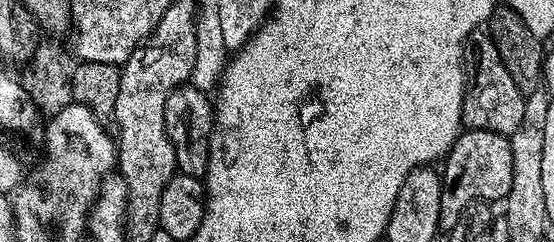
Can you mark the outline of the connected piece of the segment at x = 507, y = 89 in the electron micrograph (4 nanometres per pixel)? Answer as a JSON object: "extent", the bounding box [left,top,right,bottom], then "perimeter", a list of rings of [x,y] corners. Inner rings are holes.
{"extent":[463,29,525,137],"perimeter":[[[477,29],[464,44],[464,104],[463,126],[470,131],[489,131],[511,137],[522,125],[525,96],[514,85],[514,77],[506,73],[494,41],[483,30]]]}

